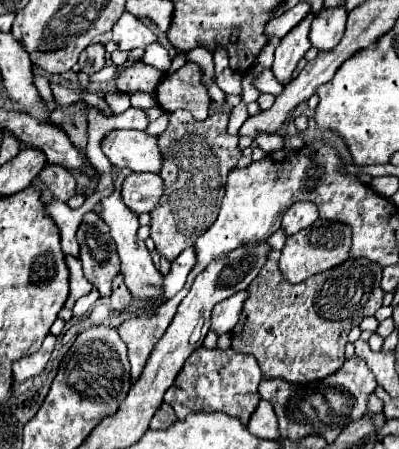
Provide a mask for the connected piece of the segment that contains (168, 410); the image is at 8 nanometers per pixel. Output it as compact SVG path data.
M162 403L160 407L158 407L158 411L154 413L154 417L152 417L152 421L150 421L150 427L152 429L162 429L162 427L168 427L168 425L172 425L172 423L176 423L176 413L174 413L174 409L168 405L168 403Z

